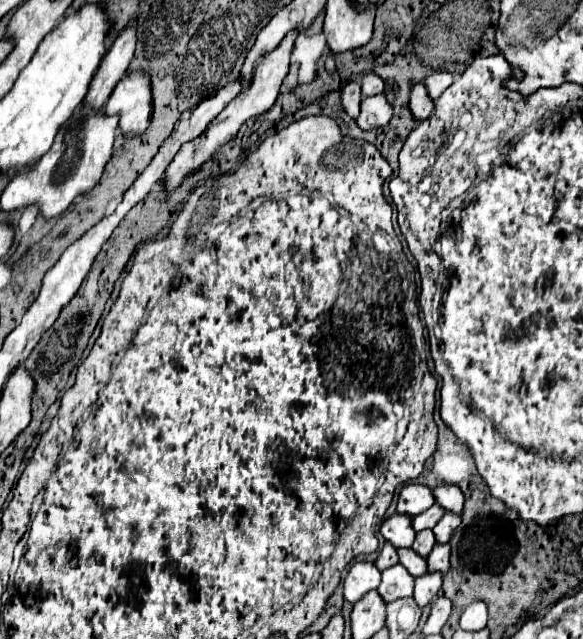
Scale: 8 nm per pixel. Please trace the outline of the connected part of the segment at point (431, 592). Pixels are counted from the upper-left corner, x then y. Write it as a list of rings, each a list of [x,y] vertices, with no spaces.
[[[427,573],[427,575],[419,577],[419,579],[415,579],[413,599],[415,599],[415,603],[419,607],[425,607],[435,599],[439,589],[441,589],[441,575],[439,573]]]

